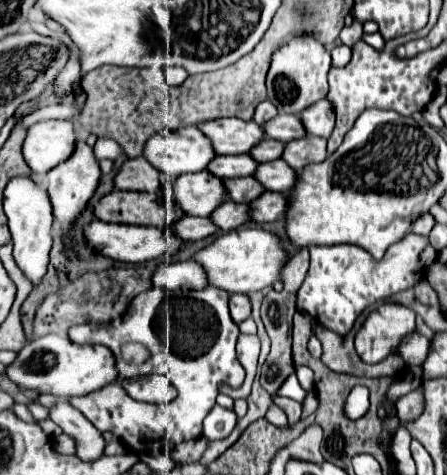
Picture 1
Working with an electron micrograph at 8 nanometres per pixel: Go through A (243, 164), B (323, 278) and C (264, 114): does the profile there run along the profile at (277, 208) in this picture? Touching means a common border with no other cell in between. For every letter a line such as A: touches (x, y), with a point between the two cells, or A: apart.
A: apart
B: apart
C: apart

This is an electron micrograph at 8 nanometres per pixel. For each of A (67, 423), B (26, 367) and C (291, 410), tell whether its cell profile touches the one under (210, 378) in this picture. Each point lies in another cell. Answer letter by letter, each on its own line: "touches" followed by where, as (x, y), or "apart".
A: touches (83, 415)
B: touches (114, 365)
C: apart

